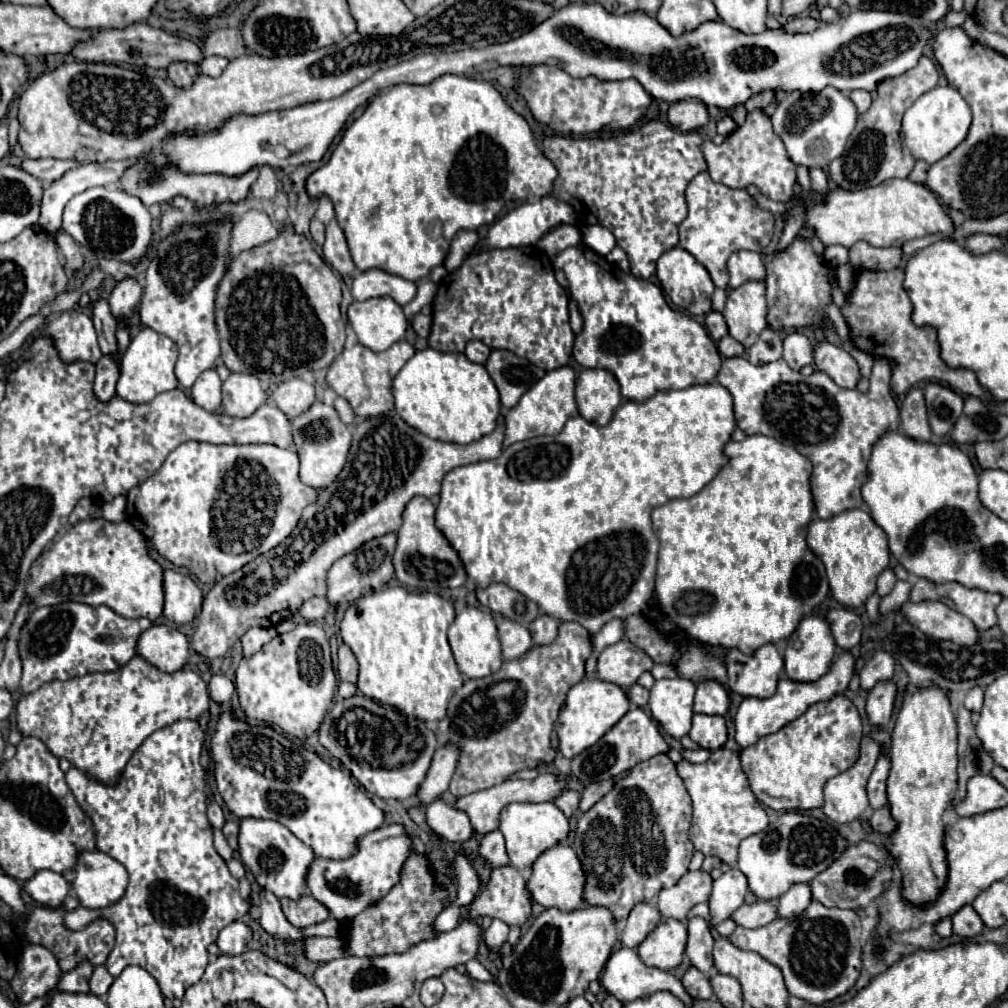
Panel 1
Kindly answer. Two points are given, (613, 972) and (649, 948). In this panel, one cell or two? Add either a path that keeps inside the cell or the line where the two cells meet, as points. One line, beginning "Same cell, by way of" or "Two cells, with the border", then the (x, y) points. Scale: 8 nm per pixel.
Two cells, with the border (637, 948), (638, 955), (640, 956), (642, 963), (645, 963), (646, 965), (648, 965), (648, 967), (657, 967), (658, 969), (669, 971)

